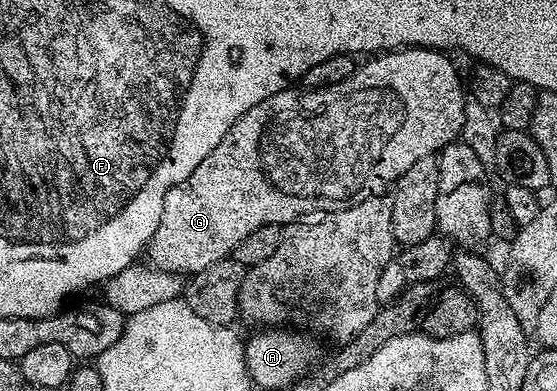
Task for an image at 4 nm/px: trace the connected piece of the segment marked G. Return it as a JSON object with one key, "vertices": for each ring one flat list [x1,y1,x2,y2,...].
{"vertices":[[405,47,395,51,389,51,376,56,357,68,350,79,346,79,337,85,331,85,329,89,306,89,303,87,289,87,270,95,270,99,262,99,258,107,250,107,246,115,230,127,226,139,194,167,194,171,182,183,170,187,170,191,164,200,162,207,162,219,158,223,158,231,148,240,146,257,149,257,151,264,155,268,175,273,177,275,191,275,210,267,210,263,231,258,236,252,238,243,250,235,250,231,258,231,258,227,263,225,285,226,292,221,298,221,300,218,310,215,311,213,325,213,326,211,338,211,351,205,362,203,371,197,379,197,385,192,384,185,391,186,418,159,426,159,433,155,439,154,445,145,451,145,460,137,460,132,464,126,464,102,466,100,466,85,460,82,460,73,456,70,456,65,451,61,447,52,438,49,422,49,419,47]]}

